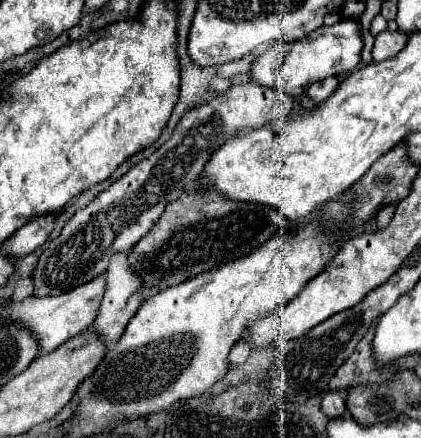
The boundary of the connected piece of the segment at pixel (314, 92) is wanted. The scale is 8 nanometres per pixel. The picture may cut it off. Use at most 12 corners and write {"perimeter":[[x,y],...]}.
{"perimeter":[[324,78],[306,90],[314,104],[326,100],[336,88],[336,78]]}

